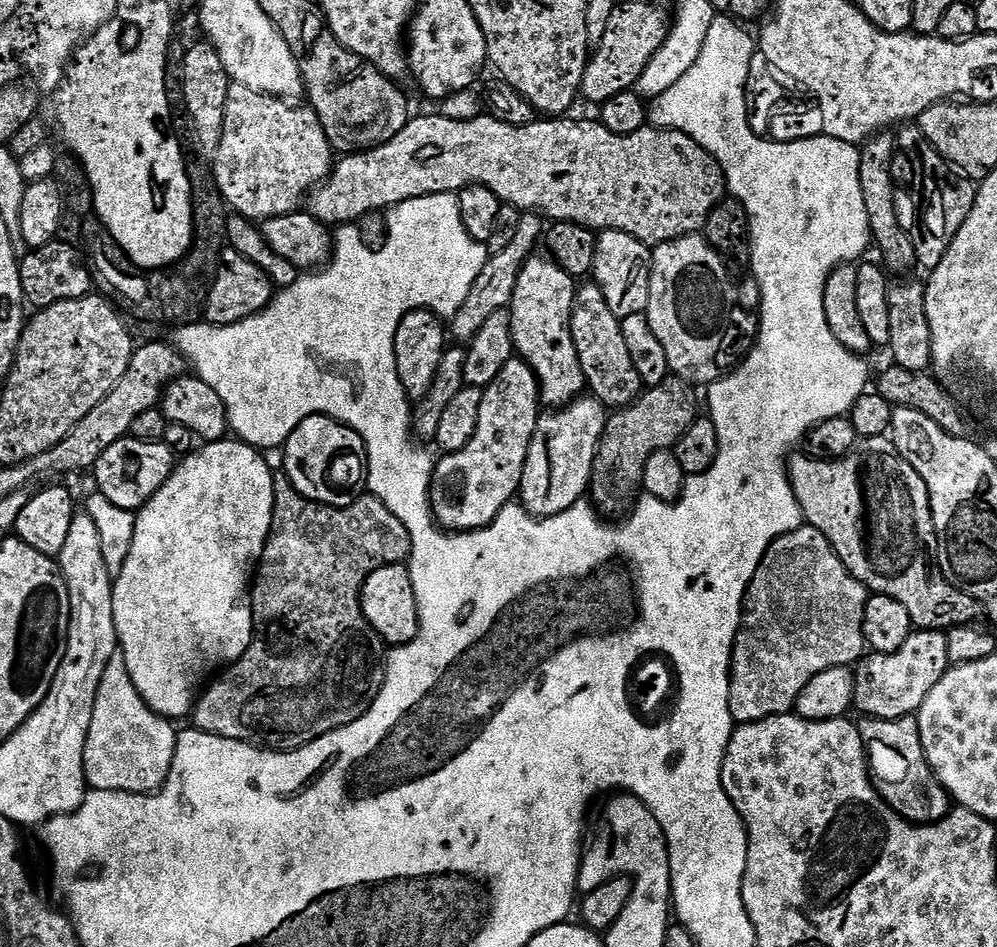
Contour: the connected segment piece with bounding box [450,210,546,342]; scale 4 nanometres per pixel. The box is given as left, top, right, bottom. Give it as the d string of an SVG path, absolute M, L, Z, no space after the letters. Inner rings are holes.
M528 210L521 215L518 222L518 231L514 233L513 240L504 249L489 255L486 266L482 266L482 274L478 274L478 282L474 282L470 295L466 297L466 302L462 302L458 314L451 317L450 336L451 339L452 336L456 339L453 341L471 342L478 334L478 330L482 330L482 325L493 314L498 314L498 310L508 308L511 305L514 298L514 290L518 286L518 274L529 257L537 251L536 243L539 240L541 243L545 232L545 221L537 213Z

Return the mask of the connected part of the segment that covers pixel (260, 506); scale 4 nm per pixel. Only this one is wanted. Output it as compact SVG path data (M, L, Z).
M239 438L213 440L200 447L189 452L177 463L176 467L172 469L170 478L158 490L158 494L154 494L154 498L146 501L144 507L136 512L136 529L134 530L134 542L130 542L130 558L126 558L126 566L122 566L122 570L115 573L112 585L116 639L119 651L123 652L126 658L126 670L130 670L130 678L134 678L134 686L138 690L138 694L142 694L145 702L159 716L173 722L179 722L187 712L189 715L195 709L198 693L205 681L213 675L211 672L215 668L220 670L225 666L235 664L242 658L242 654L246 654L246 650L250 646L252 631L256 629L252 609L254 573L272 529L272 511L274 510L274 468L264 461L265 453L263 451L250 447Z

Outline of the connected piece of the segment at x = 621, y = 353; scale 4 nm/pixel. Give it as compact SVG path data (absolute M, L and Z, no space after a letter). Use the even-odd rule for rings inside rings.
M595 282L584 283L577 287L576 303L572 309L572 337L584 379L590 392L592 388L591 395L605 408L623 408L632 403L641 391L638 370L634 368L634 362L630 362L630 350L626 350L626 342L622 339L621 317L616 316L610 306L606 306L602 290Z

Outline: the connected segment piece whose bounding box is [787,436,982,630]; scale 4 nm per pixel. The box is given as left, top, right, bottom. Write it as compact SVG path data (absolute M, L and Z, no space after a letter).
M888 436L861 439L858 447L840 460L817 460L807 454L795 456L787 461L788 481L792 484L800 509L804 511L805 521L826 534L830 546L846 570L850 570L850 574L858 578L858 582L862 582L869 593L889 596L894 598L894 602L902 602L913 625L920 630L947 630L960 624L975 625L979 621L976 619L981 619L979 602L970 598L970 594L955 588L942 574L936 557L938 538L934 530L928 487L918 470L914 470L914 466L900 456L893 440Z

